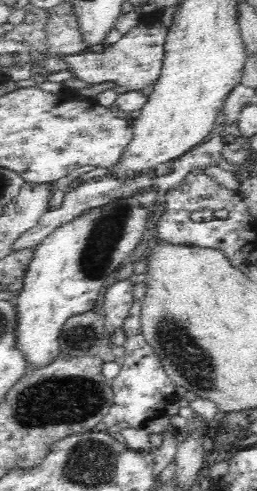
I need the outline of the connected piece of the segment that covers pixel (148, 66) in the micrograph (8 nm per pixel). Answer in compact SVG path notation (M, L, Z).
M161 21L155 22L152 26L139 24L133 31L125 34L116 44L104 48L101 53L94 51L83 52L76 56L66 56L64 60L69 64L75 76L84 80L86 84L98 86L102 82L114 82L127 92L138 92L152 86L158 80L163 63L163 44L167 29Z

